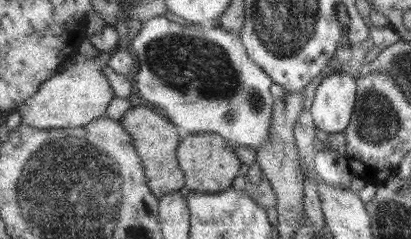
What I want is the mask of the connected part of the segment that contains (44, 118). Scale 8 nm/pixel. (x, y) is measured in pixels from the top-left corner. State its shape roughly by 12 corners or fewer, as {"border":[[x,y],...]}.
{"border":[[111,56],[77,58],[17,108],[38,129],[87,126],[116,96]]}

